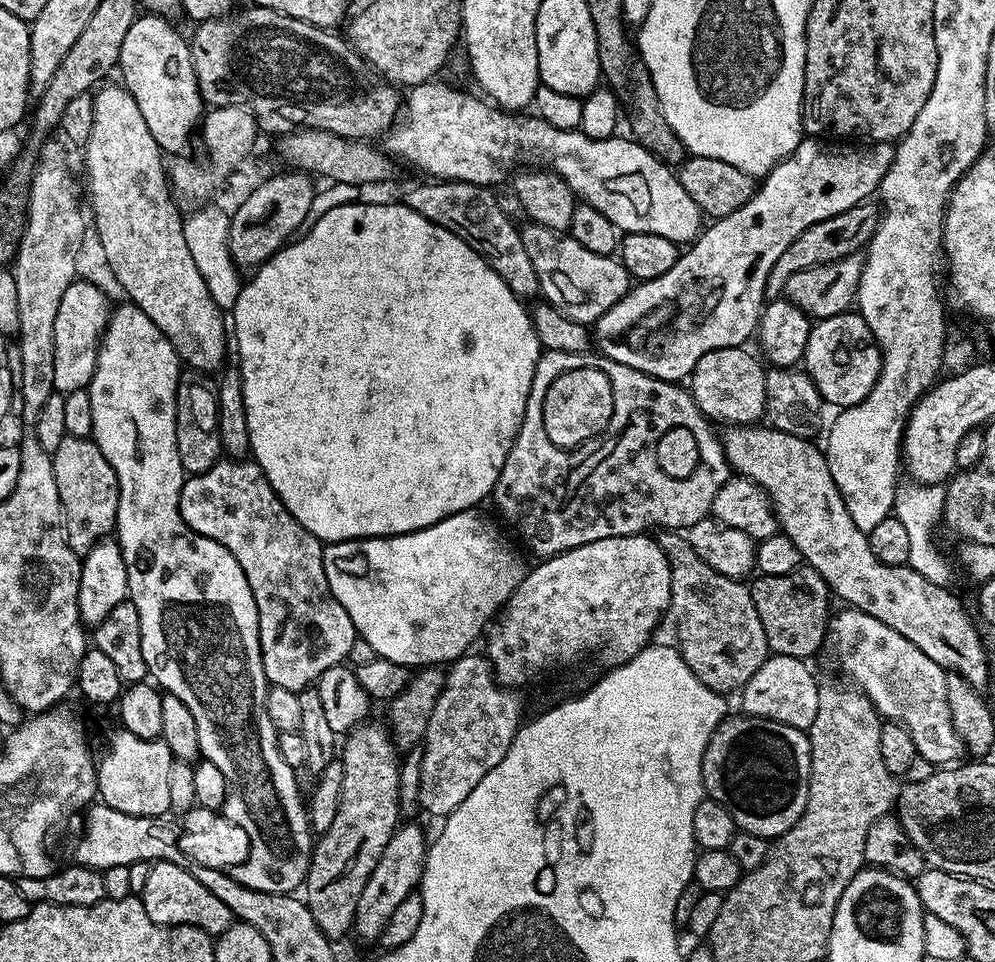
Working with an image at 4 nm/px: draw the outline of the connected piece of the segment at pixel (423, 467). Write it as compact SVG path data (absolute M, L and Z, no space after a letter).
M349 202L349 203L346 203L346 204L343 204L343 205L342 205L342 206L334 206L334 207L333 207L333 208L331 208L331 209L330 209L330 210L326 210L326 214L322 214L322 218L318 218L318 222L314 222L314 223L313 223L313 224L311 224L311 225L310 225L310 227L309 227L309 228L308 228L308 229L307 229L307 231L305 231L305 232L304 232L304 233L303 233L303 235L301 235L301 236L300 236L300 237L299 237L299 238L296 238L296 239L293 239L293 240L292 240L292 241L291 241L291 242L289 242L289 243L287 243L287 244L285 244L285 245L284 245L284 247L283 247L283 248L281 248L281 249L280 249L280 251L278 251L278 252L275 252L275 253L274 253L274 254L273 254L273 255L272 255L272 257L271 257L271 258L269 258L269 259L268 259L268 260L265 260L265 261L264 261L264 263L263 263L263 264L261 264L261 265L259 265L259 267L257 267L257 268L256 268L256 269L255 269L255 271L253 271L253 272L252 272L252 273L251 273L251 276L252 276L252 275L253 275L253 276L252 276L252 281L250 281L250 282L249 282L249 284L248 284L248 285L246 285L246 283L245 283L245 284L244 284L244 285L243 285L243 287L241 287L241 288L240 288L240 289L239 289L239 296L238 296L238 297L237 297L237 299L236 299L236 301L235 301L235 304L234 304L234 305L233 305L233 307L232 307L232 309L231 309L231 311L230 311L230 320L231 320L231 323L232 323L232 320L233 320L233 322L234 322L234 323L236 323L236 348L237 348L237 350L238 350L238 351L240 351L240 365L238 365L238 371L239 371L239 373L240 373L240 383L241 383L241 384L243 384L243 386L244 386L244 405L245 405L245 406L246 406L246 422L247 422L247 423L248 423L248 443L249 443L249 445L250 445L250 452L251 452L251 455L252 455L252 456L253 456L253 457L254 457L254 459L255 459L255 461L256 461L256 463L257 463L257 464L259 464L259 466L260 466L260 468L261 468L261 470L263 470L263 471L264 471L264 477L265 477L265 478L267 478L267 480L268 480L268 481L269 481L269 482L270 482L270 486L271 486L271 487L272 487L272 489L274 489L274 490L275 490L275 491L276 491L276 494L277 494L277 496L279 496L279 498L280 498L280 501L281 501L281 502L283 502L283 504L285 504L285 506L287 506L287 507L288 507L288 513L290 513L290 515L291 515L291 516L293 516L293 517L294 517L294 519L296 519L296 521L298 521L298 522L299 522L299 524L301 524L301 526L303 526L303 527L304 527L304 528L305 528L305 530L307 530L307 531L308 531L308 532L309 532L309 534L311 534L311 536L315 536L315 537L316 537L316 539L317 539L317 540L319 540L319 541L321 541L321 542L327 542L327 543L330 543L330 544L336 544L336 543L337 543L337 542L338 542L338 541L339 541L339 540L363 540L363 539L365 539L365 538L371 538L371 537L373 537L373 536L402 536L402 535L404 535L404 533L405 533L405 532L416 532L416 531L418 531L418 529L420 529L420 528L429 528L429 526L431 526L431 524L437 524L437 522L439 522L439 520L445 520L445 518L447 518L447 517L448 517L448 516L452 516L452 515L454 515L454 513L456 513L456 512L463 512L463 511L464 511L464 509L466 509L466 508L476 508L476 507L477 507L477 505L479 505L479 503L478 503L478 502L479 502L479 500L480 500L480 499L482 499L482 498L483 498L483 496L484 496L484 495L486 495L486 494L487 494L487 492L488 492L488 495L489 495L489 493L491 493L491 492L492 492L492 491L493 491L493 489L495 489L495 486L496 486L496 480L497 480L497 479L498 479L498 478L499 478L499 476L500 476L500 471L501 471L501 470L502 470L502 466L503 466L503 465L504 465L504 459L505 459L505 458L506 458L506 457L508 457L508 450L509 450L509 448L511 448L511 446L512 446L512 442L513 442L513 440L515 440L515 439L516 439L516 434L517 434L517 432L519 432L519 431L520 431L520 422L521 422L521 420L523 420L523 418L524 418L524 407L525 407L525 406L526 406L526 402L527 402L527 401L528 401L528 395L529 395L529 394L530 394L530 390L531 390L531 389L532 389L532 379L533 379L533 378L534 378L534 374L535 374L535 373L536 373L536 363L538 363L538 362L539 362L539 361L540 361L540 358L541 358L541 355L542 355L542 345L541 345L541 343L540 343L540 340L539 340L539 339L538 339L538 337L537 337L537 336L536 336L536 327L534 327L534 325L533 325L533 324L532 324L532 318L531 318L531 315L530 315L530 312L529 312L529 309L528 309L528 308L527 308L527 307L526 307L526 308L525 308L525 309L524 309L524 308L523 308L523 306L522 306L522 305L520 305L520 304L523 304L523 303L522 303L522 300L521 300L521 297L518 297L518 296L516 296L516 295L514 295L514 294L513 294L513 293L512 293L512 291L511 291L511 290L510 290L510 286L506 286L506 282L505 282L505 281L504 281L504 279L503 279L503 278L501 278L501 277L500 277L500 275L499 275L499 274L497 274L497 273L496 273L496 272L495 272L495 271L494 271L494 270L493 270L493 269L492 269L492 268L491 268L491 267L490 267L490 266L489 266L489 265L488 265L488 262L487 262L487 260L485 260L485 259L484 259L484 257L483 257L483 256L480 256L480 255L478 255L478 254L477 254L477 253L476 253L476 251L475 251L475 250L473 250L473 249L472 249L472 248L471 248L471 247L470 247L470 246L466 246L466 242L462 242L462 238L458 238L458 237L457 237L457 236L456 236L456 235L455 235L455 234L453 234L453 233L452 233L452 232L451 232L451 231L450 231L450 230L446 230L446 229L445 229L445 228L443 228L443 227L442 227L442 226L438 226L438 225L437 225L437 224L435 224L435 223L434 223L434 222L430 222L430 221L429 221L429 220L427 220L427 219L426 219L426 218L422 218L422 214L418 214L418 213L417 213L417 212L415 212L415 211L414 211L414 210L410 210L410 209L409 209L409 208L408 208L408 205L407 205L407 203L404 203L404 202L400 202L400 204L360 204L360 203L361 203L361 202Z

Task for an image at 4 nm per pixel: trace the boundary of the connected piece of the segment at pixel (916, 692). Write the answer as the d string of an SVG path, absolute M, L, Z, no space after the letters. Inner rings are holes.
M849 607L848 612L840 612L831 617L830 627L826 633L827 643L832 644L832 652L836 655L836 660L840 663L840 668L853 680L851 682L859 691L863 692L868 697L869 702L876 707L877 712L885 721L895 722L897 724L903 724L907 728L908 733L914 738L914 746L917 753L922 758L928 759L935 766L952 766L961 759L960 755L965 755L966 749L964 743L958 738L958 734L954 730L952 725L952 719L950 718L950 706L946 706L946 669L942 666L938 666L938 662L934 662L934 658L926 658L926 654L922 654L922 650L918 650L918 646L914 646L914 642L910 642L906 638L902 638L902 634L898 634L898 630L890 630L890 626L886 626L882 622L878 622L878 618L874 618L870 614L860 612L856 608Z

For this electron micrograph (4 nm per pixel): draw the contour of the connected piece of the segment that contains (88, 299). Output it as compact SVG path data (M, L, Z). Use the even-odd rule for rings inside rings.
M77 278L66 294L62 294L62 302L54 318L55 391L67 394L79 388L87 389L92 383L92 376L96 372L96 356L100 353L109 315L110 301L107 294L88 281Z

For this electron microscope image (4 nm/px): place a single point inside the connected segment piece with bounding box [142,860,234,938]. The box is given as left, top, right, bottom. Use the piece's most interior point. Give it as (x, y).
(172, 895)

